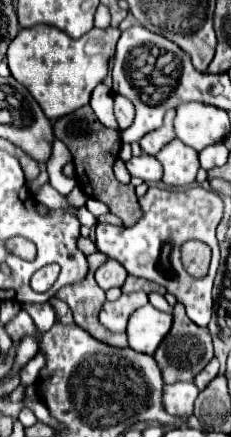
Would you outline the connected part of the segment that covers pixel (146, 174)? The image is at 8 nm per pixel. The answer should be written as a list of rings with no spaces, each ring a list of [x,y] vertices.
[[[152,155],[132,157],[126,163],[126,167],[128,167],[128,171],[130,171],[132,177],[140,177],[146,183],[158,183],[162,179],[162,165]]]

